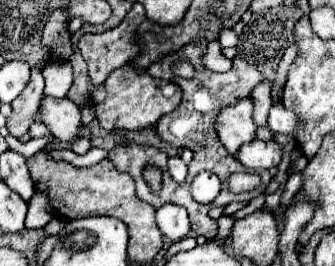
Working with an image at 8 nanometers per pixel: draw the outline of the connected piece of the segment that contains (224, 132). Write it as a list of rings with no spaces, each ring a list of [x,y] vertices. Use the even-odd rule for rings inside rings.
[[[241,99],[237,105],[221,109],[215,121],[215,129],[225,149],[235,157],[241,145],[251,143],[255,139],[257,125],[253,121],[253,101]]]

